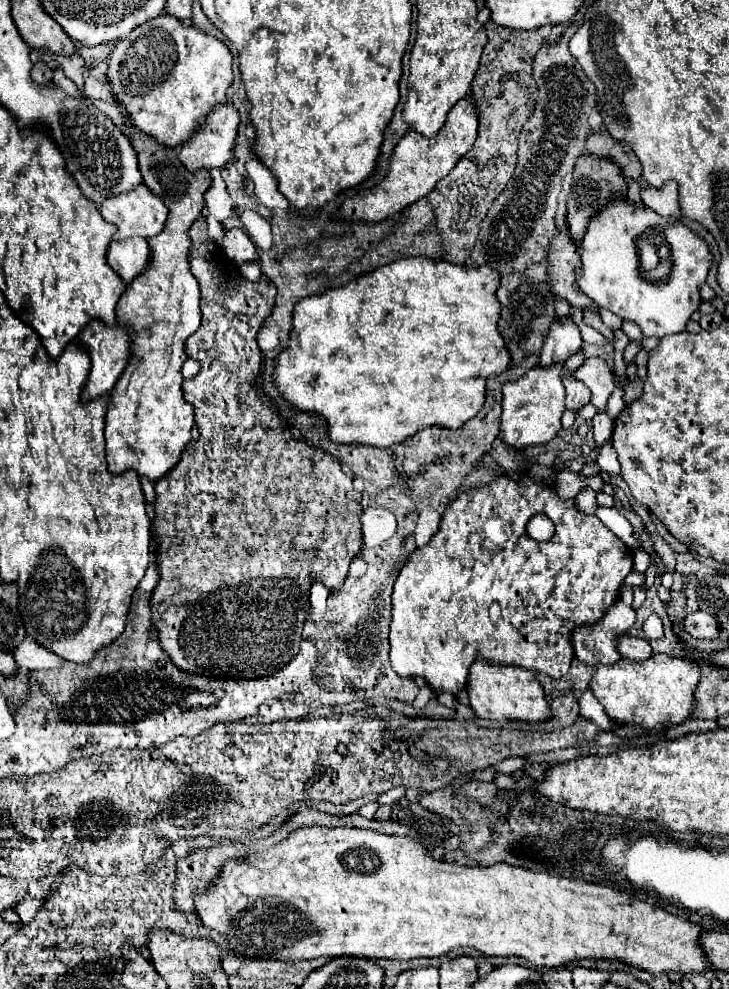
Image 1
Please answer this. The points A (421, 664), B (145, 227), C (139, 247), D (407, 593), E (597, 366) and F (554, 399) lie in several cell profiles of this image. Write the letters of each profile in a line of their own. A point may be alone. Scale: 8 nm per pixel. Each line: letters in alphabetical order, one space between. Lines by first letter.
A D
B
C
E
F

